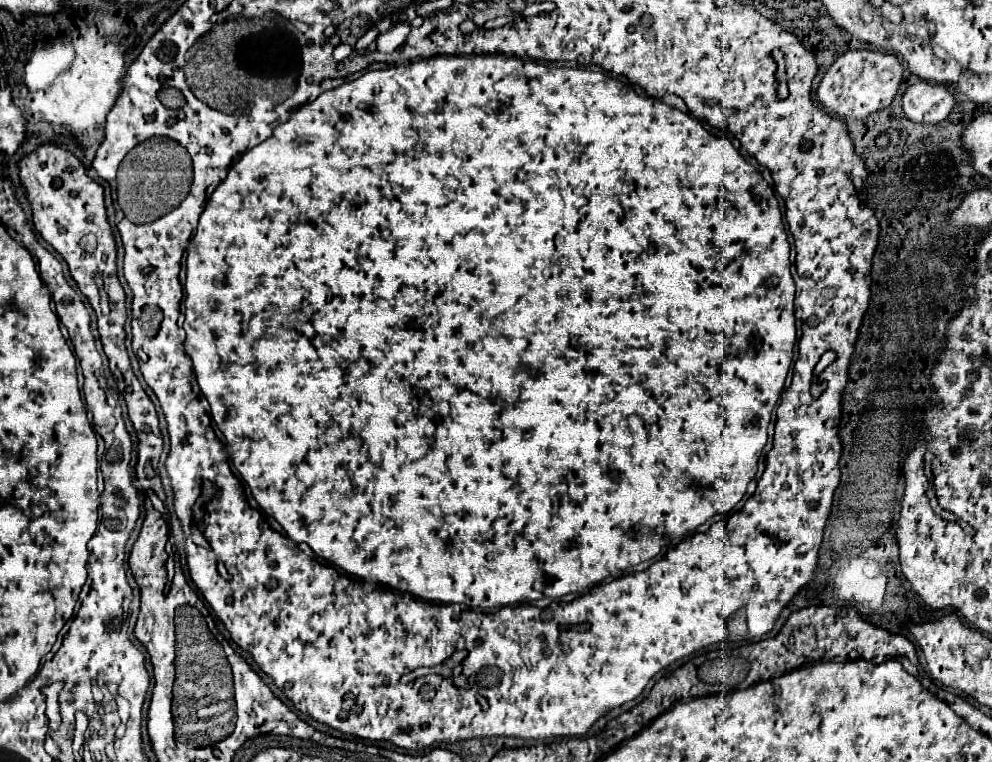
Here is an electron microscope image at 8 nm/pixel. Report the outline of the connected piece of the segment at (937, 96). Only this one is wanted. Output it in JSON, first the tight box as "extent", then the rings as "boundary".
{"extent":[901,80,955,122],"boundary":[[[923,80],[911,84],[901,98],[901,108],[913,122],[941,122],[949,116],[953,104],[955,98],[945,86]]]}

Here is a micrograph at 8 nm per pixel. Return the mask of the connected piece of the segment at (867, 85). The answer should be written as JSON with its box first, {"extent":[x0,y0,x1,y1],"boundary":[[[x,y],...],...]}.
{"extent":[815,50,903,118],"boundary":[[[851,50],[841,54],[825,72],[815,98],[819,106],[841,118],[865,118],[881,108],[887,108],[903,80],[903,68],[899,60],[889,52]]]}

